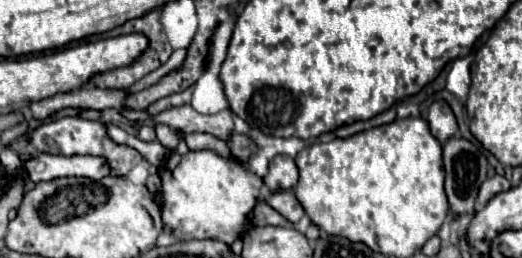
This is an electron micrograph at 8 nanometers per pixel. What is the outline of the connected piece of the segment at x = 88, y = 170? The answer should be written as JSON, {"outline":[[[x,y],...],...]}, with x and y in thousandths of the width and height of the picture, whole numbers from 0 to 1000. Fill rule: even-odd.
{"outline":[[[69,597],[61,620],[50,620],[50,690],[61,705],[92,705],[119,682],[165,682],[176,698],[195,698],[211,682],[211,636],[195,605],[100,605],[100,597]]]}

